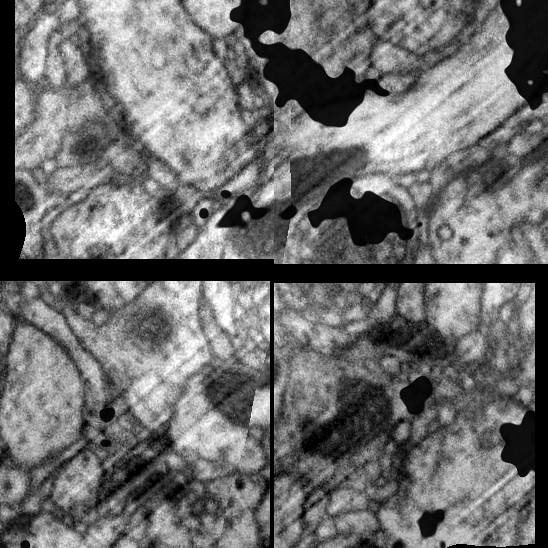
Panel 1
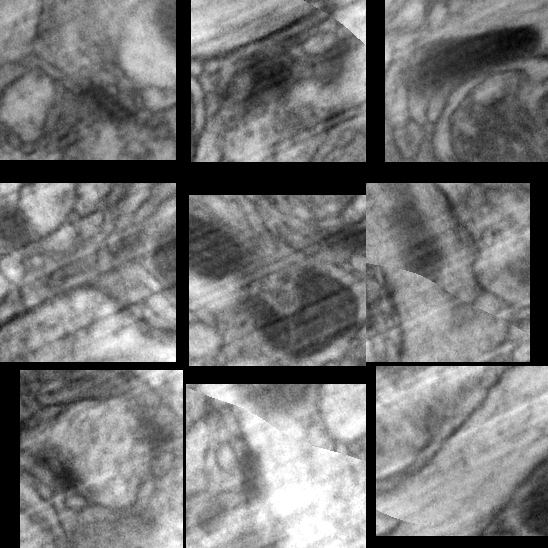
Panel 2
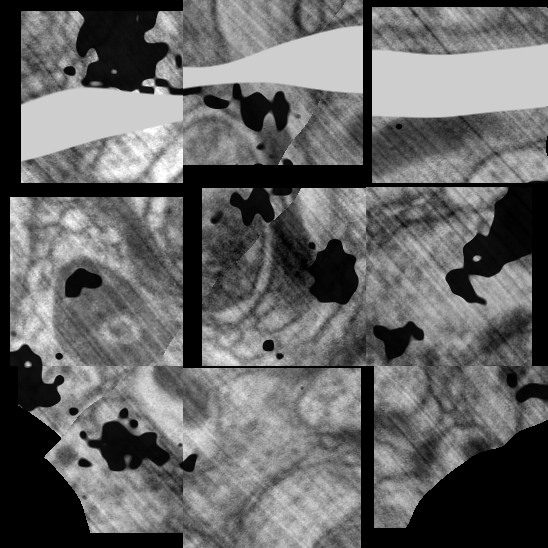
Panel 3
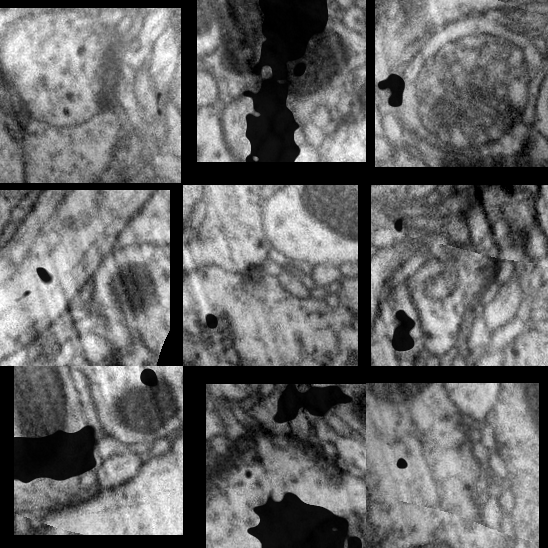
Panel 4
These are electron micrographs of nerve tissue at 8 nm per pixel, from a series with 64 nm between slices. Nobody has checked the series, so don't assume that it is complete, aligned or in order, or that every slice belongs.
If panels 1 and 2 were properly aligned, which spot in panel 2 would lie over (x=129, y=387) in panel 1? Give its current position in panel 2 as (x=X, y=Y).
(x=87, y=9)

